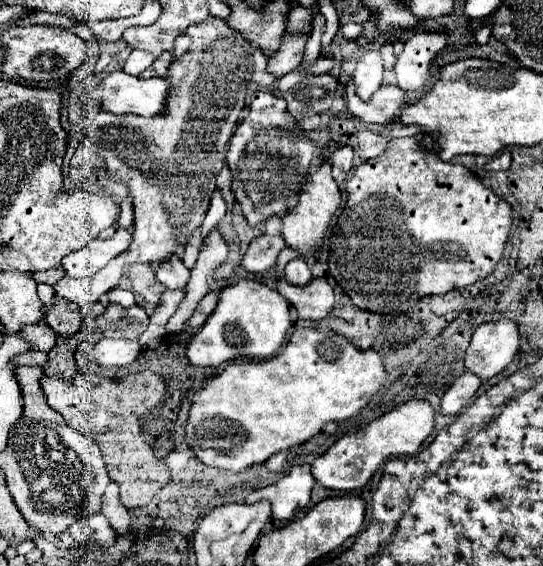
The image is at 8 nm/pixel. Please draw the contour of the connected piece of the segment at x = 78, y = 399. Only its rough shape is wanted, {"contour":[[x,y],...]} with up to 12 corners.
{"contour":[[149,370],[121,380],[41,378],[47,406],[99,444],[129,510],[171,480],[141,432],[167,394]]}

